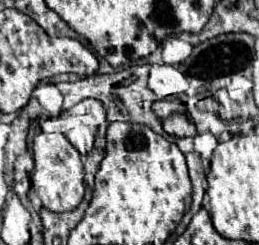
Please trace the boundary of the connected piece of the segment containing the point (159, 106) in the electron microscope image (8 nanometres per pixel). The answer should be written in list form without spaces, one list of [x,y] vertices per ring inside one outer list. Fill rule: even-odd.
[[[157,100],[157,102],[153,102],[153,112],[163,120],[169,114],[175,114],[175,112],[177,114],[187,114],[187,108],[179,100]]]

